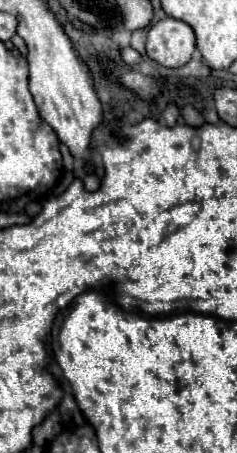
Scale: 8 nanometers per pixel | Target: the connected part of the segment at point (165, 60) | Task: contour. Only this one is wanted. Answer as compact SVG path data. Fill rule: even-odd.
M166 17L148 29L146 53L164 67L182 67L196 49L196 35L184 21Z

